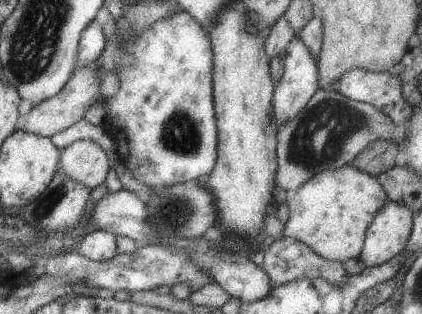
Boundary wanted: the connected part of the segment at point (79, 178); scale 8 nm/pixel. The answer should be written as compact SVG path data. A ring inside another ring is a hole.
M90 139L76 140L59 149L59 167L64 175L89 190L102 185L111 166L106 153Z

